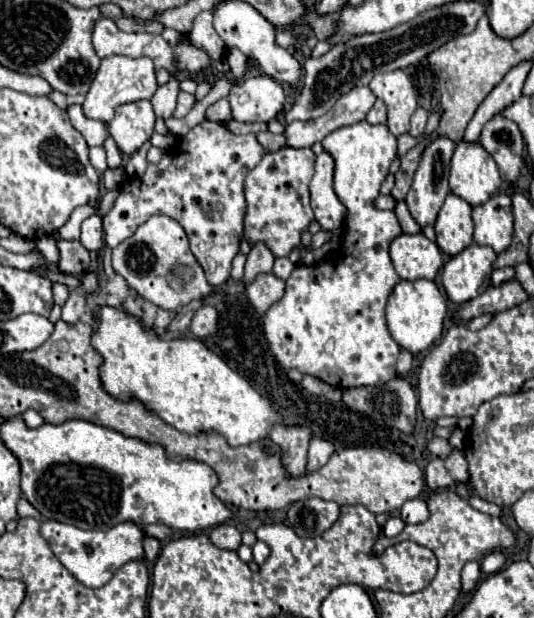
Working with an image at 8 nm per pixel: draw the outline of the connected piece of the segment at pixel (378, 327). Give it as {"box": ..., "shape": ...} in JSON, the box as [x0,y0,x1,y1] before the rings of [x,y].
{"box":[264,120,402,390],"shape":[[[362,120],[334,130],[322,140],[322,146],[334,158],[334,191],[347,209],[343,239],[356,244],[352,244],[352,248],[348,248],[342,256],[342,261],[336,261],[334,266],[328,263],[314,267],[298,264],[286,280],[286,294],[282,296],[282,300],[278,300],[264,314],[264,334],[274,358],[284,370],[296,368],[302,374],[310,374],[334,388],[346,390],[354,386],[372,386],[378,382],[388,382],[396,374],[396,358],[400,354],[400,346],[396,344],[396,340],[392,340],[388,332],[384,308],[388,294],[400,282],[400,276],[396,274],[388,254],[388,244],[392,238],[402,234],[402,228],[394,212],[378,210],[374,206],[374,198],[378,196],[380,184],[388,176],[388,168],[396,158],[396,136],[388,132],[386,124],[368,124],[366,120]]]}

